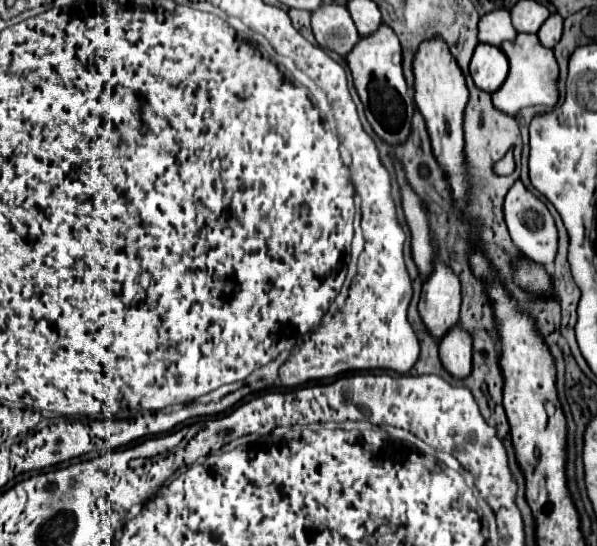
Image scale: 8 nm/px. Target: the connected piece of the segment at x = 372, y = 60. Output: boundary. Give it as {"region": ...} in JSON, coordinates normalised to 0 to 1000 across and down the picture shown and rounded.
{"region":[[[638,46],[625,64],[605,68],[591,93],[578,104],[598,174],[611,196],[611,214],[621,225],[625,240],[648,258],[652,266],[668,266],[685,251],[688,214],[692,214],[692,181],[682,170],[675,126],[672,126],[672,82],[662,57],[652,46]]]}

